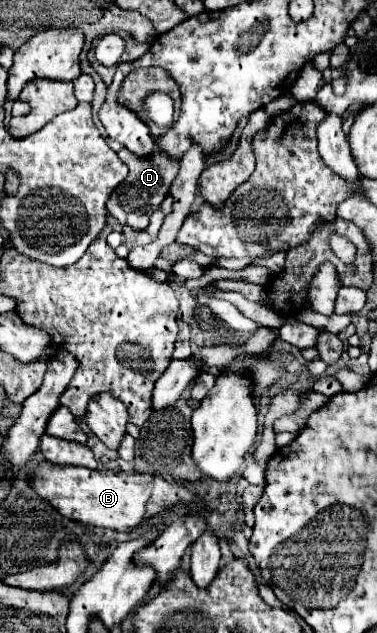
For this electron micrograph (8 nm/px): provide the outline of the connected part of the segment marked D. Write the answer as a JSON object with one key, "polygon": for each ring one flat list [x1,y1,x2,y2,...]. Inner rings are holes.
{"polygon":[[127,149,119,151,119,159,129,167,129,175,117,189,113,189,113,197,109,197,107,201,107,211,121,225,143,231,149,225,151,213,157,211,161,201,169,195,171,183,179,173,179,161,169,161,169,157,165,157,165,153,161,151,153,153,153,157,133,157,133,153,129,153]]}

